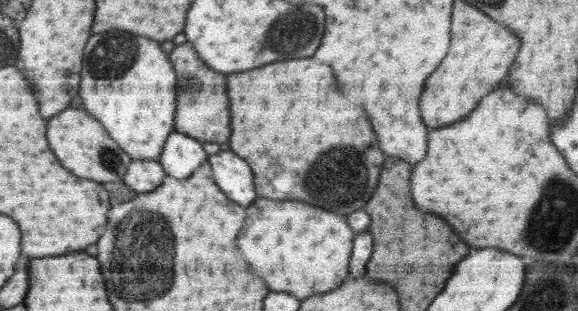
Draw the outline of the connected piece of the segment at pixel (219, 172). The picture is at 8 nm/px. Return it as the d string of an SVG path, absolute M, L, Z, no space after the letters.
M224 151L208 157L207 162L211 165L216 185L222 187L232 201L246 207L256 199L254 173L242 157L232 151Z

